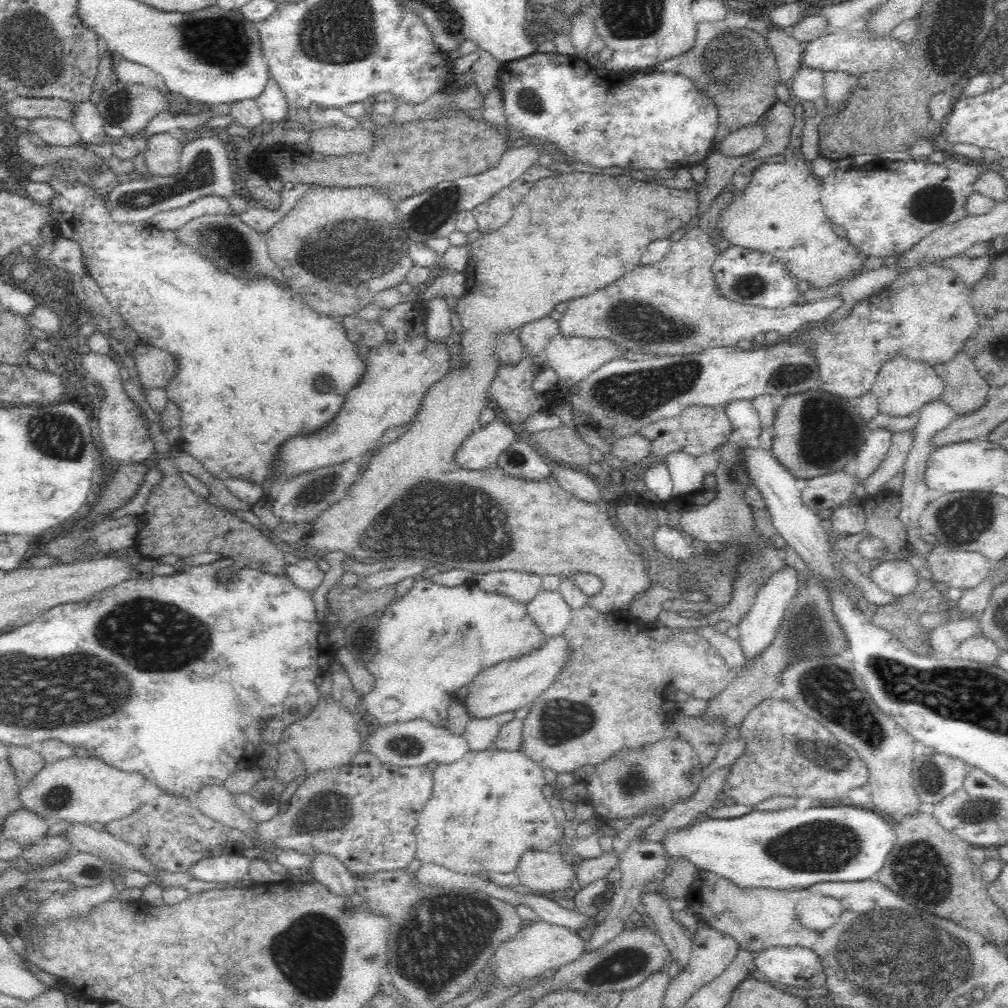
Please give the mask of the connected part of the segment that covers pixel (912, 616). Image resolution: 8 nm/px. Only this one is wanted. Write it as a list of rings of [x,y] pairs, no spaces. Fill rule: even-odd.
[[[924,577],[918,578],[918,584],[916,588],[905,594],[904,596],[896,597],[889,604],[878,606],[878,608],[870,616],[871,623],[878,628],[883,628],[890,632],[890,634],[897,638],[910,652],[919,653],[924,655],[928,652],[928,641],[925,637],[930,634],[931,630],[924,627],[920,627],[919,618],[922,613],[926,612],[944,612],[951,606],[950,602],[947,602],[944,597],[938,592],[938,589],[934,587],[932,582],[924,579]]]

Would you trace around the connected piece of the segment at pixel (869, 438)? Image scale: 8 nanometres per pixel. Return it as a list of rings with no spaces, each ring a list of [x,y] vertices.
[[[878,428],[868,431],[860,452],[857,454],[856,478],[861,482],[866,476],[870,476],[878,464],[884,460],[890,445],[892,444],[893,432],[886,428]]]

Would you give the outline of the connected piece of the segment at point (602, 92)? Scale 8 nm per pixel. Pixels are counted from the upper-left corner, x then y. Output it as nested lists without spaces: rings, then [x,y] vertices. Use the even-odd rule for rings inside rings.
[[[534,52],[518,60],[500,64],[496,78],[502,93],[504,114],[511,129],[523,136],[541,138],[551,148],[553,144],[570,155],[596,168],[654,168],[678,170],[704,160],[713,150],[718,126],[718,109],[714,101],[698,92],[690,79],[674,72],[626,71],[621,78],[616,73],[600,75],[588,61],[577,55]]]

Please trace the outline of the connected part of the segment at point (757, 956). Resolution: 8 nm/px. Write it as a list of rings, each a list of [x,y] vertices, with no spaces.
[[[770,946],[754,952],[754,965],[764,978],[798,988],[824,987],[826,973],[813,950],[799,946]]]

